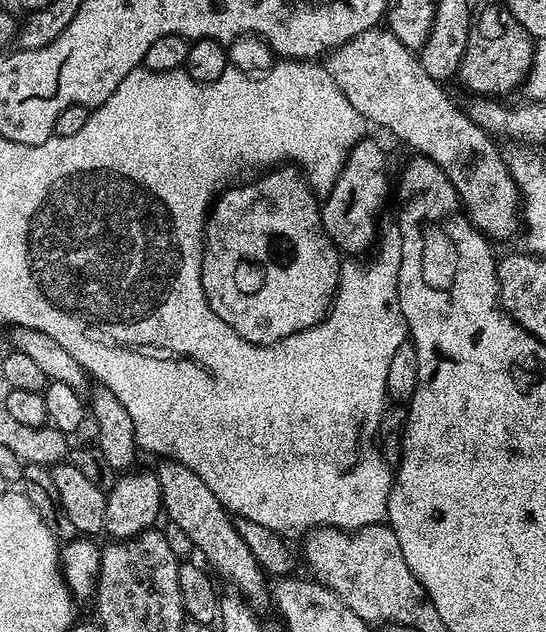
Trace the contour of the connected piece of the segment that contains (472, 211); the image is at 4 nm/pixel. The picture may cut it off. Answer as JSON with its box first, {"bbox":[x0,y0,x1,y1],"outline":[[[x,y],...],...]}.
{"bbox":[324,27,520,239],"outline":[[[373,27],[357,35],[352,41],[340,45],[335,51],[325,56],[324,66],[332,81],[348,97],[348,105],[360,113],[367,124],[375,123],[386,131],[391,131],[402,143],[411,147],[411,152],[428,157],[444,169],[444,173],[452,181],[458,198],[462,200],[465,214],[477,231],[481,231],[487,239],[510,239],[520,231],[520,196],[518,186],[510,172],[509,162],[498,152],[491,134],[480,125],[473,124],[465,110],[450,100],[443,84],[428,75],[419,56],[401,44],[388,29]]]}

